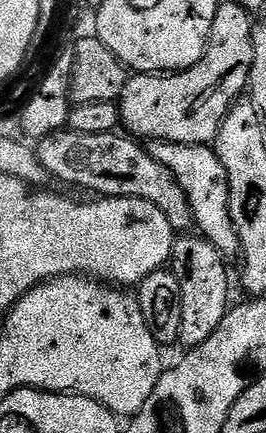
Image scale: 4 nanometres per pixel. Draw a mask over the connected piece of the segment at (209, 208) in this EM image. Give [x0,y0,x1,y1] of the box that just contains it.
[147,141,241,259]

